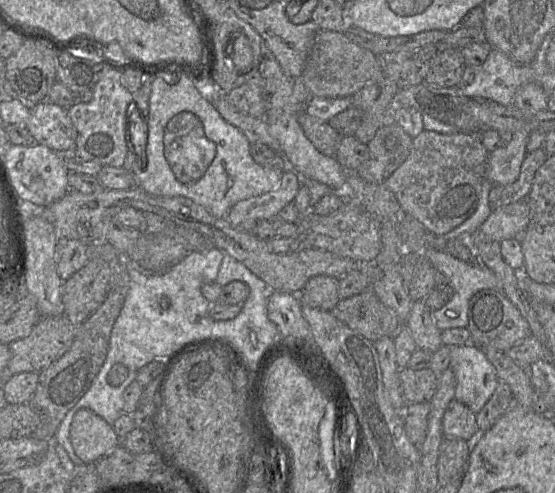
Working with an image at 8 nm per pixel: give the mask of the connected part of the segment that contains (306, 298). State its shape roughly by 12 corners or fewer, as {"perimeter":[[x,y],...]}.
{"perimeter":[[311,277],[302,304],[331,311],[340,301],[338,278]]}

